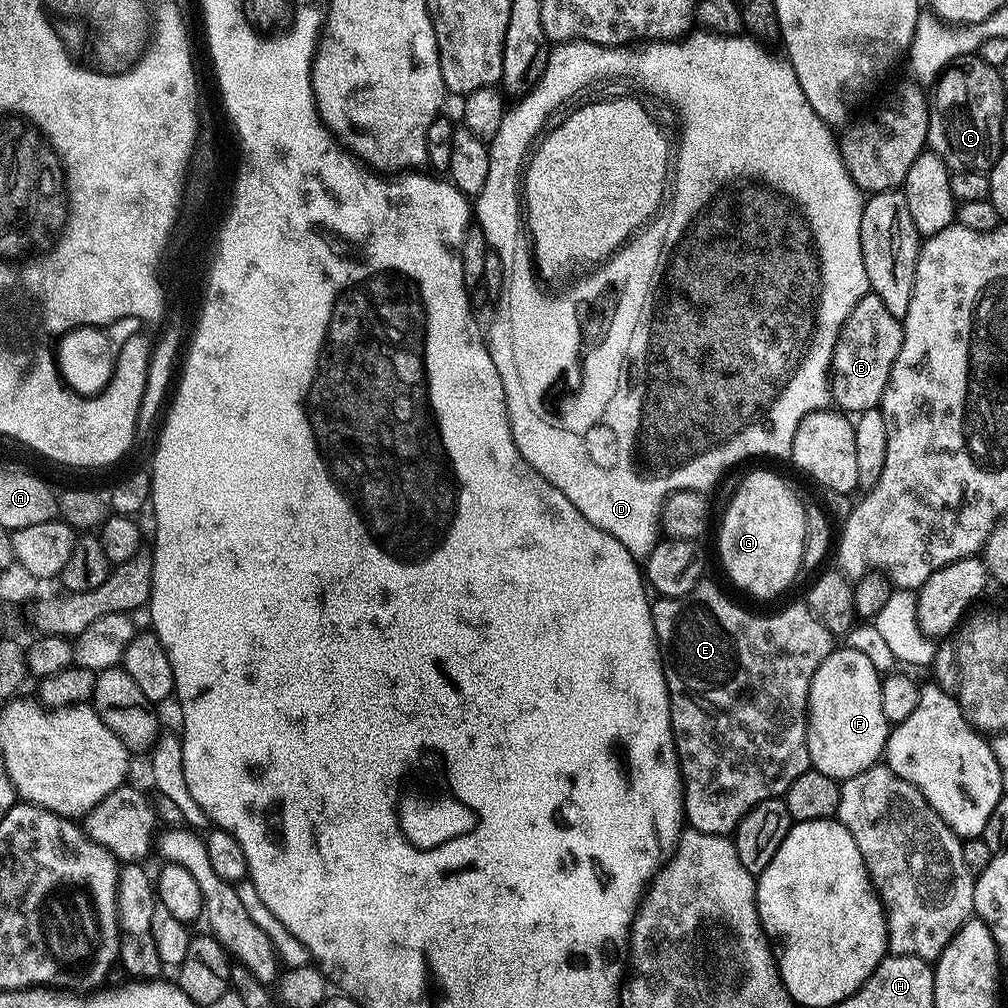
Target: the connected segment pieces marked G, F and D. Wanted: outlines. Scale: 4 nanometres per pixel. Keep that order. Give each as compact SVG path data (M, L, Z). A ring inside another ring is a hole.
M752 472L747 477L741 479L741 482L731 493L732 501L728 504L728 509L724 512L724 521L720 524L720 564L724 567L724 572L741 588L744 592L749 592L752 596L776 596L779 592L784 592L792 584L792 579L799 572L802 572L804 563L804 543L806 542L806 530L808 529L808 519L804 513L806 507L805 501L800 501L800 496L779 476L776 472Z
M847 646L837 647L818 666L808 691L808 758L815 771L843 782L873 767L879 761L876 759L885 755L890 725L886 714L882 714L881 679L866 654Z
M696 30L679 40L650 42L645 46L636 47L607 48L601 44L591 44L589 40L569 40L557 43L548 53L548 61L542 70L542 78L539 82L526 95L519 97L513 103L516 104L513 108L511 105L505 111L502 126L498 126L498 134L494 134L494 138L488 144L490 170L486 174L486 186L482 186L480 193L474 197L475 223L483 230L484 239L487 240L489 247L502 260L503 285L500 287L494 304L504 304L502 292L508 292L508 296L516 296L516 292L520 292L520 288L524 288L524 292L528 292L528 296L532 296L532 300L536 300L536 308L532 308L532 312L524 312L524 316L512 316L512 312L504 312L504 316L500 316L500 310L494 306L489 319L490 326L488 328L487 325L486 328L488 353L494 358L494 366L497 367L498 376L502 379L503 393L506 396L507 417L510 418L510 426L514 434L514 446L518 446L518 454L522 454L522 458L526 458L526 462L530 462L532 469L538 474L542 474L542 478L546 478L546 482L550 482L555 488L562 490L562 494L566 494L566 498L570 498L570 502L574 502L574 506L578 506L578 510L582 510L584 517L590 522L594 522L594 526L598 526L598 530L618 538L618 542L622 542L622 546L626 546L626 550L630 550L630 554L637 558L647 558L660 543L662 539L660 512L664 509L664 501L672 493L680 492L683 488L693 488L696 492L707 493L708 488L716 488L724 480L726 473L735 469L735 464L739 460L746 459L747 456L787 457L791 453L794 434L802 422L802 418L810 412L829 407L828 367L832 361L832 350L836 345L836 338L840 333L841 325L850 314L850 310L854 310L858 301L869 295L870 292L866 278L866 266L862 262L862 242L860 241L864 200L859 186L850 178L850 174L842 162L837 137L834 132L832 136L831 130L824 125L827 124L825 117L818 115L814 106L810 106L810 102L794 74L792 65L788 63L787 59L772 60L771 56L764 50L763 43L757 42L755 39L752 39L753 41L747 40L747 38L752 39L744 34L716 36L713 32ZM605 76L632 77L633 79L644 76L648 87L661 93L662 96L668 97L683 112L685 140L683 153L680 156L680 178L677 183L678 195L674 197L676 205L672 225L696 224L696 228L692 228L692 232L688 232L688 240L684 240L684 244L680 244L680 252L676 252L676 260L672 260L672 272L662 272L662 282L664 282L666 292L664 295L661 293L657 302L651 306L654 317L642 319L644 324L648 324L648 328L652 328L652 319L656 318L656 344L652 344L652 372L656 372L656 376L652 376L652 380L656 380L656 384L652 384L652 388L648 388L648 392L644 392L644 396L640 396L640 400L620 400L620 404L616 404L616 408L612 408L612 412L616 412L616 416L612 416L612 429L607 432L612 440L612 460L606 461L605 464L599 464L592 457L592 448L584 441L585 437L581 433L571 432L561 428L559 423L552 421L551 424L550 421L540 417L538 402L545 398L560 374L570 369L575 360L576 364L579 359L582 342L582 318L579 314L580 308L573 306L572 320L544 320L544 312L540 312L540 293L543 291L540 280L530 280L530 277L536 272L536 266L524 258L519 264L516 264L516 257L524 256L526 252L525 241L523 244L520 240L522 229L517 225L517 217L522 213L522 210L516 205L516 202L522 193L522 173L525 171L526 161L533 151L538 137L545 131L544 123L555 112L559 113L574 94L583 92L584 88L593 83L596 78ZM508 280L512 280L512 288L508 288Z

